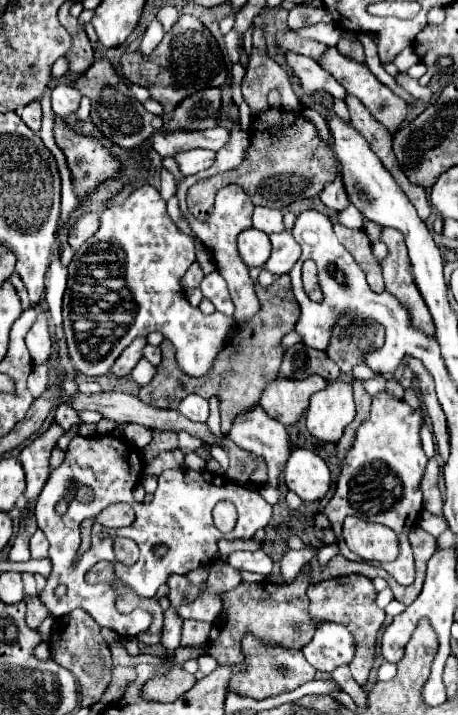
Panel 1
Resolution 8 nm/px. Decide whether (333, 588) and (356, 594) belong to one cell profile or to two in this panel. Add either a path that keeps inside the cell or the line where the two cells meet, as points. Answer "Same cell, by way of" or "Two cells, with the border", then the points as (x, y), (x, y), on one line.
Same cell, by way of (343, 600)

